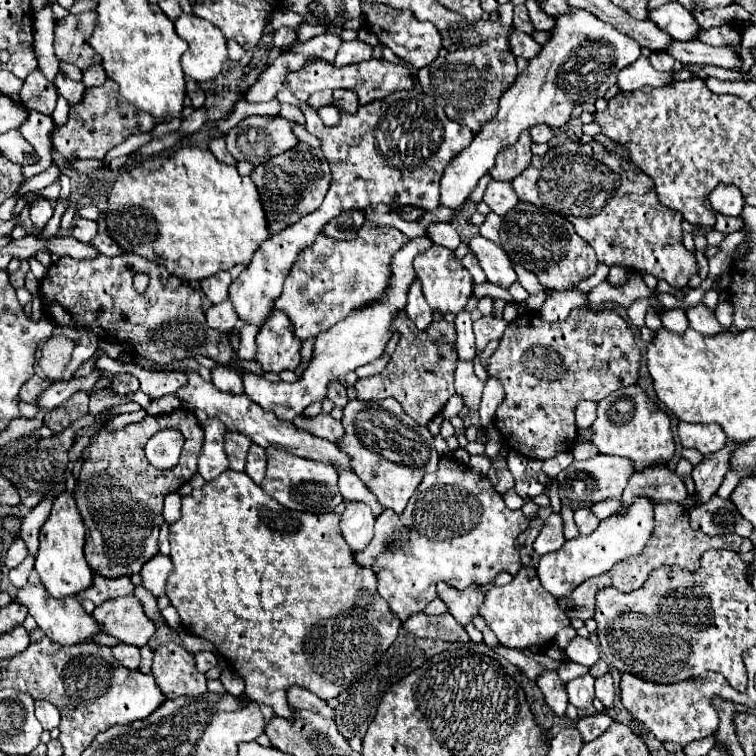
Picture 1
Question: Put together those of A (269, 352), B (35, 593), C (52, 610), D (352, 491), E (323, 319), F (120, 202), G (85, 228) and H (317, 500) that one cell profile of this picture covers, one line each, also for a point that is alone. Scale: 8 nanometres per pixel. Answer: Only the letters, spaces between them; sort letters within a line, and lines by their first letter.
A
B C
D
E
F
G
H

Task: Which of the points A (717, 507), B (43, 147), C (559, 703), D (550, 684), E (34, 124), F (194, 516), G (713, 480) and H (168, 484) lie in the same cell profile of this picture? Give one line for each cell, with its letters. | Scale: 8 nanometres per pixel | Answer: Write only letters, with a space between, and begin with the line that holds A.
A
B E
C D
F
G
H

